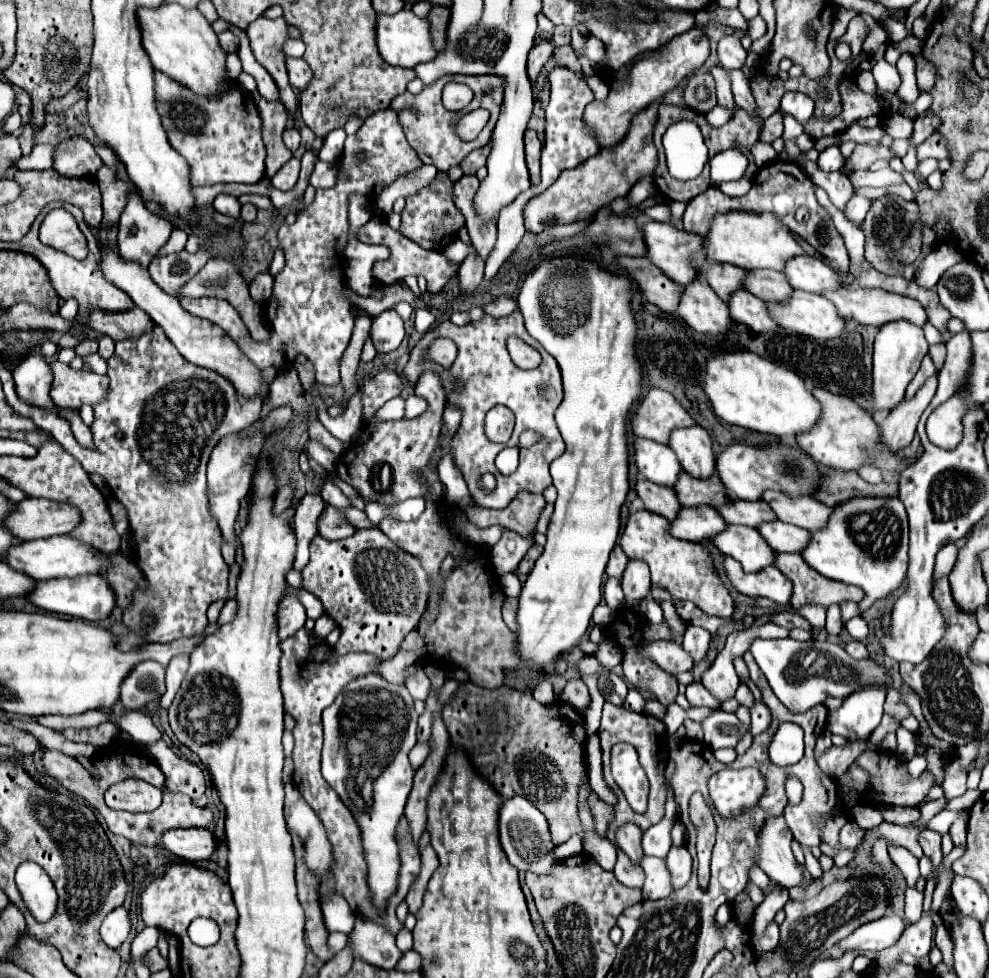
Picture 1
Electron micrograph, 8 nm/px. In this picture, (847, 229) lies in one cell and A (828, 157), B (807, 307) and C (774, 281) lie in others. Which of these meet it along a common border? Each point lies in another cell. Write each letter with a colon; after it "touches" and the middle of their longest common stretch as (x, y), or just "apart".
A: apart
B: apart
C: apart

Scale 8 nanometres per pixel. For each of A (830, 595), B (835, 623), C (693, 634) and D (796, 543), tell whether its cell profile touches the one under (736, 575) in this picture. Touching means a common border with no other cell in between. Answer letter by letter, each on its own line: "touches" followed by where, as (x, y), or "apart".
A: touches (786, 578)
B: apart
C: apart
D: apart

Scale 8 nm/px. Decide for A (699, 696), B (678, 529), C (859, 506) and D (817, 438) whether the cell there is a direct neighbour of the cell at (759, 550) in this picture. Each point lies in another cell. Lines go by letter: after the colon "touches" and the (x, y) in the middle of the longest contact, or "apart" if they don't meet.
A: apart
B: touches (718, 532)
C: apart
D: apart

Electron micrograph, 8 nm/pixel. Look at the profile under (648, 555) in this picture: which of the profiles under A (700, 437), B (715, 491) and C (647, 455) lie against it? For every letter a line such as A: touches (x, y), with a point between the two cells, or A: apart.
A: apart
B: apart
C: apart

